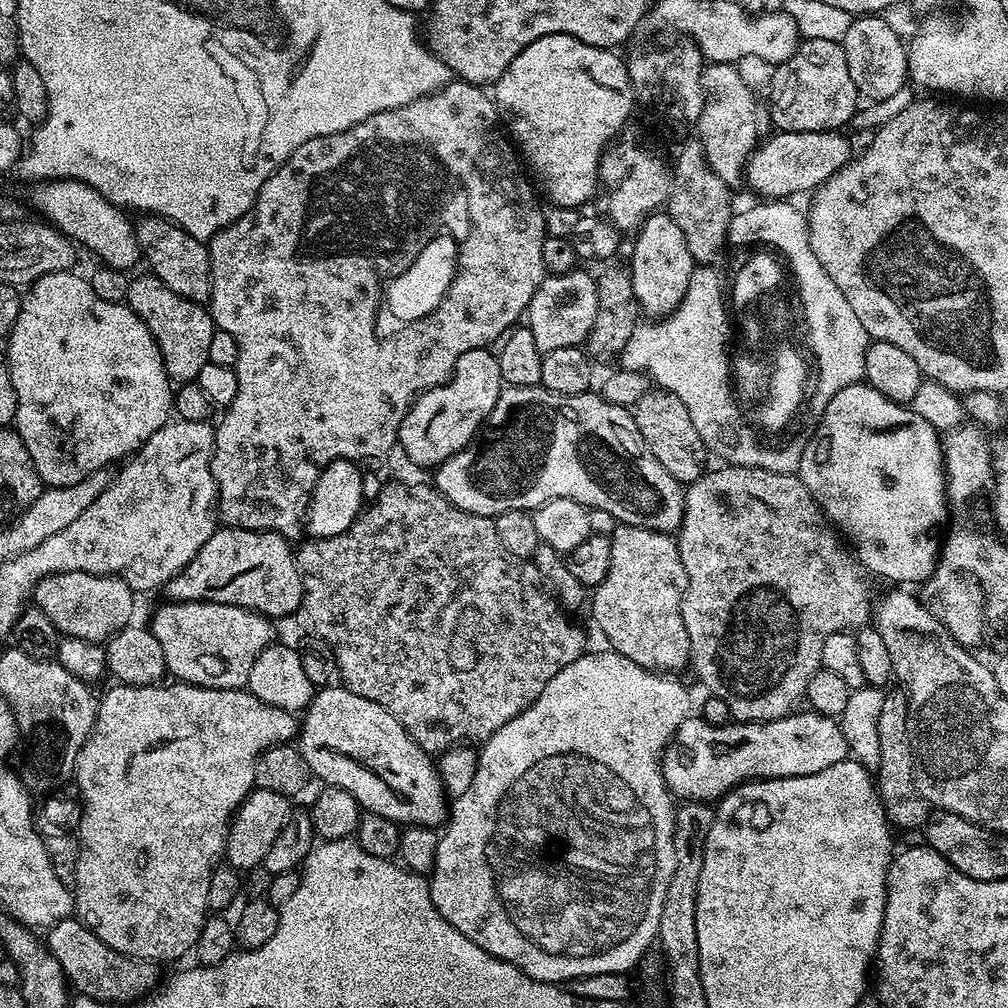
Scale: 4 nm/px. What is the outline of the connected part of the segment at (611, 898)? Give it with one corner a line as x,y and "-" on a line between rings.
611,650
591,652
589,651
574,662
570,662
570,666
558,670
558,674
554,674
554,678
550,678
550,682
546,682
542,694
538,694
538,698
529,708
522,710
522,714
518,714
510,722
506,722
506,726
502,726
495,734
483,741
476,758
474,782
470,786
470,790
466,794
455,797
454,803
451,805
446,827
440,832
440,841
436,851
436,864
432,867
430,873
430,887
434,906
438,910
438,914
442,914
442,918
446,918
446,922
450,922
450,926
454,926
454,930
466,934
466,938
470,938
470,942
482,946
482,950
486,950
486,954
490,954
499,960
510,962
530,978
541,980
547,984
571,982
590,974
631,973
631,968
635,969
640,961
648,955
653,945
657,943
660,935
662,902
666,902
666,886
670,886
670,874
674,874
674,826
676,825
676,813
674,811
674,797
669,792
668,783
664,780
664,775
660,769
660,758
664,749
668,747
669,742
672,740
672,736
678,730
678,726
689,715
688,692
676,681
677,677
675,675
661,674
655,670
643,668
634,662
630,662
630,658
620,656

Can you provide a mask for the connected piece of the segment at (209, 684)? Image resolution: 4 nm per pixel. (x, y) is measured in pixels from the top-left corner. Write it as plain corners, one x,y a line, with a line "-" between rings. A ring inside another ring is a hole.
202,600
164,602
152,616
150,627
162,646
168,672
177,681
203,688
244,688
258,654
273,643
273,621
248,608
205,604

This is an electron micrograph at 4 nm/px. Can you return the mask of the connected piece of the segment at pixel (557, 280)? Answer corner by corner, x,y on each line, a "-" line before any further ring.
573,270
545,275
532,296
526,313
526,326
534,334
540,353
562,350
562,346
580,346
585,343
594,326
594,318
600,312
596,293
595,275

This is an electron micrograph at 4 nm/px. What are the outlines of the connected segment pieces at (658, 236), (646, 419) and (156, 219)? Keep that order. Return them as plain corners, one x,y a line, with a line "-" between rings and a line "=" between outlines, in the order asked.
664,210
649,215
640,224
634,237
636,237
636,245
632,248
630,271
636,301
640,303
640,311
648,318
669,316
682,302
692,281
694,261
686,246
686,238
682,238
682,230
678,230
678,222
674,222
=
659,386
644,392
634,405
636,425
642,434
645,446
662,462
662,466
680,483
681,486
692,484
706,471
704,463
710,460
708,447
702,442
698,430
694,430
694,422
690,422
690,410
682,406
682,398
678,394
670,394
=
144,214
135,221
136,237
141,253
152,263
151,275
157,276
170,290
184,298
207,301
212,295
212,267
205,241
186,234
177,224
164,216

